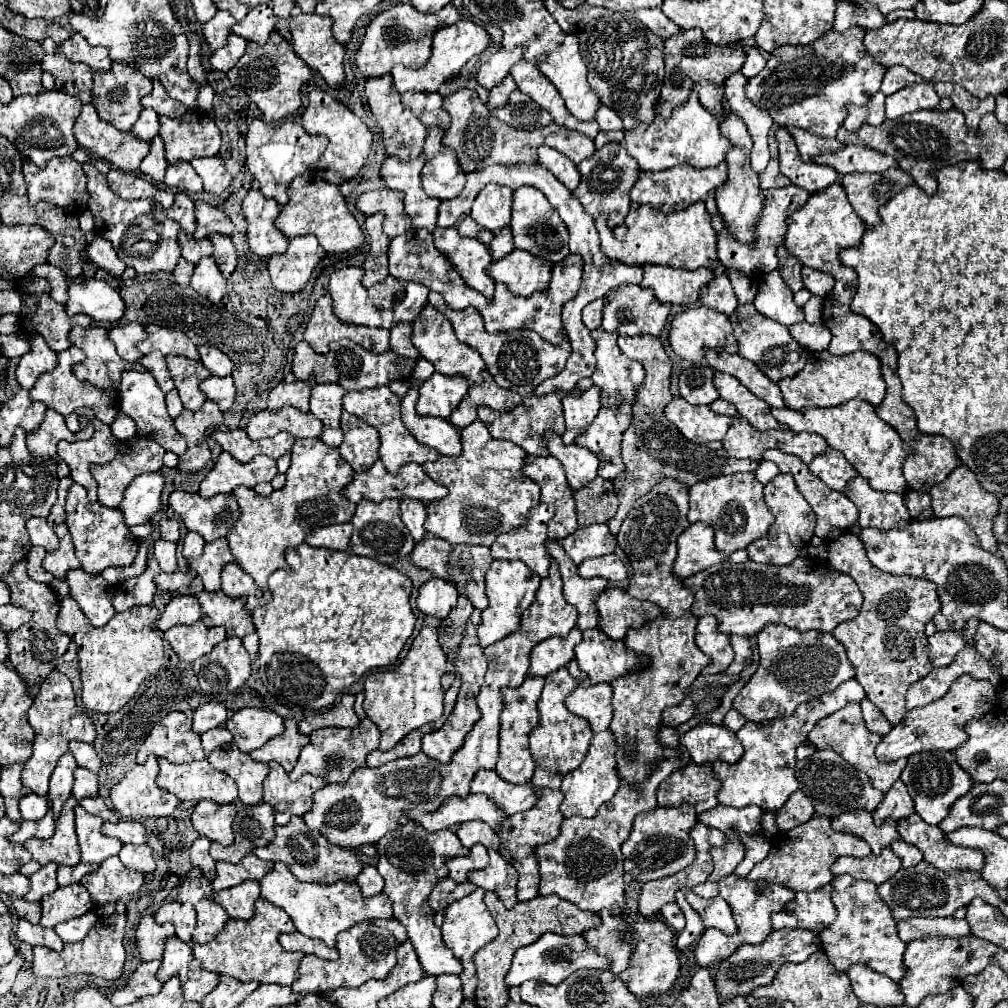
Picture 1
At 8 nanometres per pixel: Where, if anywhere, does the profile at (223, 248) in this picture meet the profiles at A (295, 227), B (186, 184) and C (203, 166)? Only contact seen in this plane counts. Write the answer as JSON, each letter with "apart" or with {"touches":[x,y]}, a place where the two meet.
{"A":"apart","B":"apart","C":"apart"}

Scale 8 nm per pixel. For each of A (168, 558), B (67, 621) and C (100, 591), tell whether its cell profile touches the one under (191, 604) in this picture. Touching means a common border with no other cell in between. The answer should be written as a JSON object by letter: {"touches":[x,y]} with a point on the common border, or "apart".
{"A":"apart","B":{"touches":[156,624]},"C":"apart"}

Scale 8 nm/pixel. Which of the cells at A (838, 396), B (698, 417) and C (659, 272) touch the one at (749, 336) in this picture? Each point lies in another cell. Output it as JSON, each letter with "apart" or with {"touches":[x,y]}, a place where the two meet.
{"A":{"touches":[798,372]},"B":"apart","C":"apart"}

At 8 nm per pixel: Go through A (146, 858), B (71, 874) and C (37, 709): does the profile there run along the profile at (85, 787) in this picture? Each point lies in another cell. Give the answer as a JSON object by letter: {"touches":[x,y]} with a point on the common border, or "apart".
{"A":"apart","B":"apart","C":"apart"}

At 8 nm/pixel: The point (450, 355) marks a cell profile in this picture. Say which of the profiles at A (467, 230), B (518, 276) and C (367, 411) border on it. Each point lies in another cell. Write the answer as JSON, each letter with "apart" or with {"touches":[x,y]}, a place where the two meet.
{"A":"apart","B":"apart","C":"apart"}

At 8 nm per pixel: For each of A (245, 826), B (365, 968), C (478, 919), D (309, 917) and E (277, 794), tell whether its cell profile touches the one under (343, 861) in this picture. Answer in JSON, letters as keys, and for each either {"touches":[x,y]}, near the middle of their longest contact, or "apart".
{"A":{"touches":[268,842]},"B":"apart","C":"apart","D":{"touches":[310,881]},"E":{"touches":[289,820]}}

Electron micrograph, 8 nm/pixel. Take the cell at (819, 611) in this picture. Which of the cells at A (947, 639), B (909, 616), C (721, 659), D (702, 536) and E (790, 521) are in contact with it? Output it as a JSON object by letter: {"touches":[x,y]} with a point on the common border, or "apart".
{"A":"apart","B":{"touches":[855,584]},"C":{"touches":[716,623]},"D":{"touches":[704,570]},"E":{"touches":[773,564]}}

